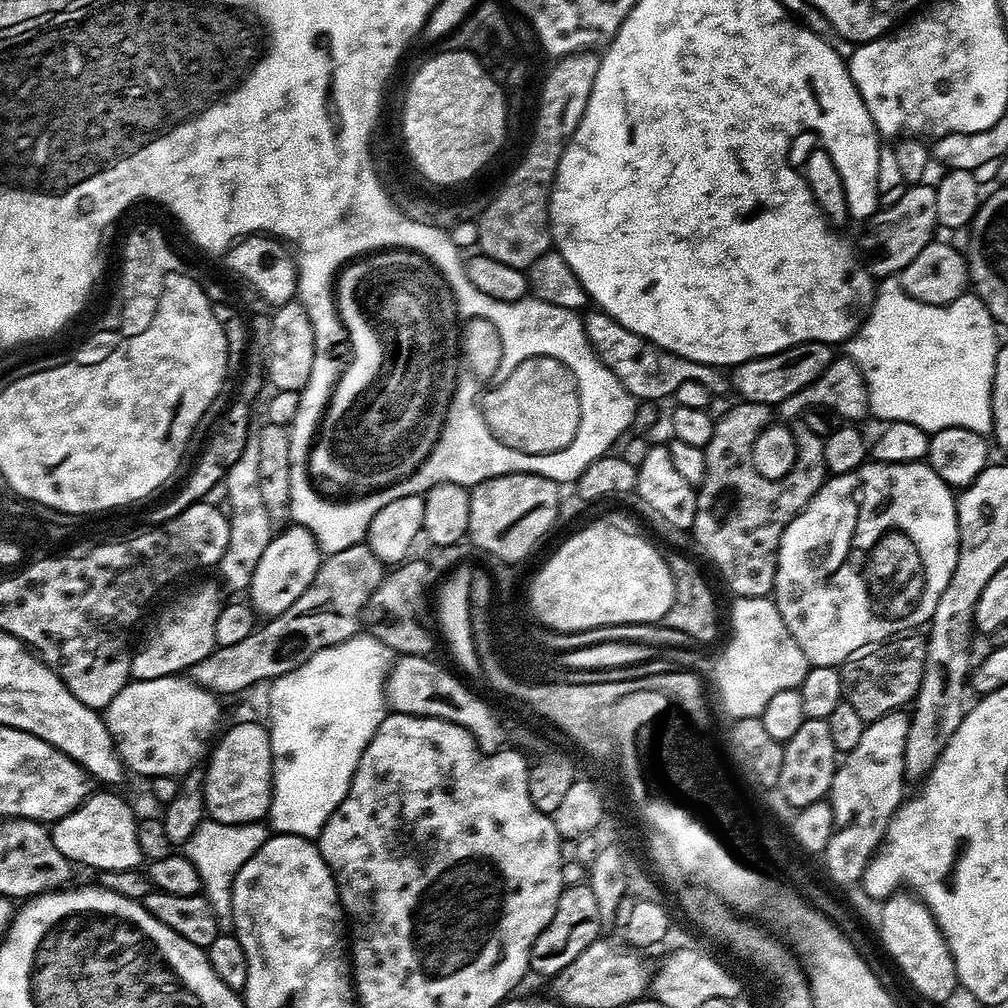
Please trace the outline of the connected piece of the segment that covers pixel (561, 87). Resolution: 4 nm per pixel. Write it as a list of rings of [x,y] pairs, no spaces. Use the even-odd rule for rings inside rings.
[[[595,51],[577,52],[574,56],[561,56],[553,64],[556,65],[549,70],[548,77],[540,88],[540,105],[536,108],[536,125],[532,128],[532,141],[529,142],[524,157],[517,162],[516,169],[509,174],[508,181],[501,186],[500,193],[482,208],[478,216],[479,251],[490,258],[498,258],[498,262],[506,262],[506,266],[525,270],[553,247],[552,231],[548,221],[552,183],[556,177],[558,162],[562,158],[562,150],[565,144],[570,142],[578,122],[582,122],[586,102],[590,102],[590,90],[594,90],[594,78],[598,74],[600,56]]]

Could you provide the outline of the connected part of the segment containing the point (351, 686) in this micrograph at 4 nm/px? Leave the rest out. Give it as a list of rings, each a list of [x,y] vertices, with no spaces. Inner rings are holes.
[[[357,634],[346,642],[338,642],[338,646],[318,650],[298,670],[290,670],[290,674],[271,681],[266,727],[272,747],[272,804],[266,820],[273,833],[319,837],[330,814],[338,810],[350,790],[362,750],[366,750],[370,738],[384,721],[388,672],[393,663],[394,653],[378,638]]]

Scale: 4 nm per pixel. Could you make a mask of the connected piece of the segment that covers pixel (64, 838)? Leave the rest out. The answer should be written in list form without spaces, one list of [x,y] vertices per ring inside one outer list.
[[[93,791],[88,800],[78,806],[78,810],[51,825],[54,846],[58,846],[58,850],[62,850],[62,854],[73,865],[85,864],[88,868],[96,868],[97,873],[141,867],[144,855],[138,844],[139,823],[133,805],[112,792],[115,791]]]

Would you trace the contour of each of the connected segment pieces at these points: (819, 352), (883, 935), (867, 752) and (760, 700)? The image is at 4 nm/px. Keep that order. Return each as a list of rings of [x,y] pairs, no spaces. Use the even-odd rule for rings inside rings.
[[[817,340],[790,346],[778,354],[754,358],[735,365],[730,372],[730,384],[734,392],[736,388],[740,400],[779,406],[786,398],[790,398],[790,394],[798,394],[798,390],[810,386],[810,382],[814,382],[830,367],[834,359],[832,352],[833,345]]]
[[[901,890],[883,901],[880,912],[880,940],[892,955],[900,972],[912,983],[912,988],[924,1000],[940,1004],[958,992],[954,958],[948,949],[946,938],[941,934],[932,917],[932,911],[915,894]]]
[[[907,711],[882,714],[882,718],[865,723],[858,746],[837,763],[830,793],[834,826],[830,842],[826,842],[826,850],[822,853],[828,876],[836,884],[859,885],[863,881],[866,866],[884,840],[892,815],[906,799],[904,759],[909,730]]]
[[[740,596],[732,601],[732,636],[722,656],[714,666],[714,680],[720,692],[720,700],[729,719],[741,720],[760,716],[766,703],[780,690],[797,689],[808,673],[808,659],[802,648],[790,634],[775,601],[765,596]]]

